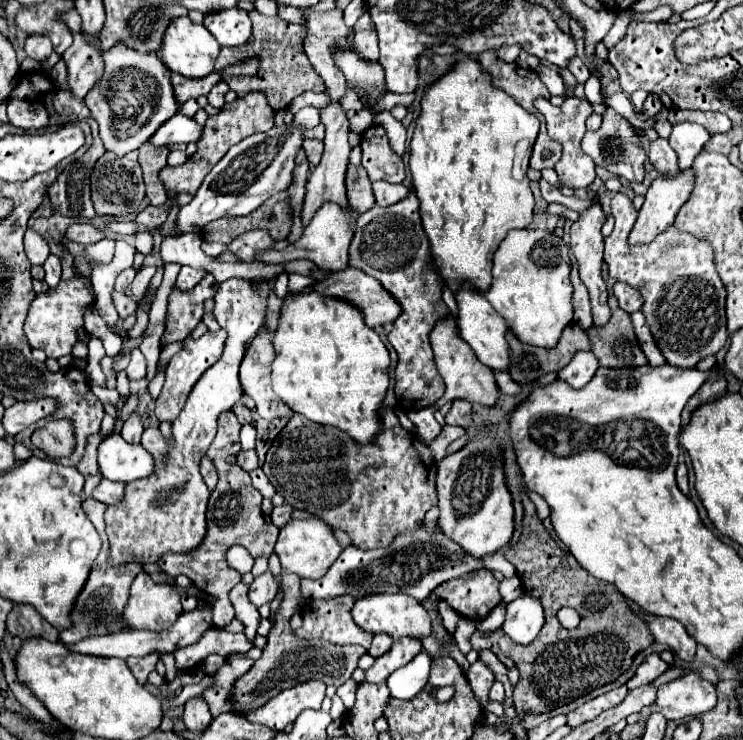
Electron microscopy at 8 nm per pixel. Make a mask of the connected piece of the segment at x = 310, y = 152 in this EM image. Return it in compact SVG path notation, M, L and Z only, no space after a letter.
M308 139L308 141L304 141L304 145L302 145L302 149L306 151L306 155L308 155L308 161L312 163L312 165L318 165L320 163L320 157L322 157L322 141L318 141L318 139Z

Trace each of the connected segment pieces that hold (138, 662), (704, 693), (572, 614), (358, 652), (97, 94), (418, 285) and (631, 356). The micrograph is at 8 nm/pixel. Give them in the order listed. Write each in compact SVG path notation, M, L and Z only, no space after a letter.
M146 655L146 657L136 657L136 659L126 659L126 663L128 663L130 671L134 673L136 681L140 685L144 685L148 681L148 673L156 669L158 659L156 659L156 655Z
M696 673L682 675L658 689L656 705L642 709L640 723L646 723L652 713L662 713L666 719L688 719L716 707L716 689L710 681Z
M562 607L559 610L559 621L566 629L574 629L578 626L580 622L579 614L570 607Z
M282 569L280 589L282 589L282 601L276 611L272 629L268 633L268 645L264 647L262 657L254 663L254 667L236 681L236 687L232 693L234 707L240 711L262 707L268 699L276 697L280 691L294 687L296 683L304 683L304 681L312 681L312 679L322 681L326 685L340 687L342 683L346 683L352 677L352 671L358 667L358 659L366 653L362 647L334 645L334 643L328 643L322 639L310 639L310 641L298 639L294 635L294 631L290 629L288 619L296 611L300 611L304 605L304 599L300 595L300 577Z
M112 47L110 51L104 51L104 63L104 79L100 79L84 101L90 115L100 125L100 139L106 151L124 157L144 145L178 107L172 97L172 85L168 83L168 69L158 55L136 55L136 51L128 51L128 47Z
M408 193L408 197L396 205L384 209L372 207L372 211L366 211L360 219L356 219L350 243L350 267L356 267L380 281L380 285L402 307L400 317L392 323L392 331L388 333L388 341L398 353L394 377L398 405L404 411L420 411L434 405L444 393L444 381L434 365L430 331L440 319L448 317L450 311L442 301L442 281L430 263L428 239L420 223L418 197L414 193Z
M614 295L608 297L608 305L612 307L612 319L600 329L588 329L592 339L592 353L598 357L602 367L634 369L648 365L648 359L636 339L630 315L620 309Z

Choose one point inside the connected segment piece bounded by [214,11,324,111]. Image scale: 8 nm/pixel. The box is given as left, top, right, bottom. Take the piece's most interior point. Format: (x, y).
(286, 73)

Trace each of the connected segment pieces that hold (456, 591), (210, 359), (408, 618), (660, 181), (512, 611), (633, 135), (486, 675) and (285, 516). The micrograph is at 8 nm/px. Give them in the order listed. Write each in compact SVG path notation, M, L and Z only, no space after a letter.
M476 571L472 575L442 583L436 587L436 595L458 615L470 621L484 619L500 603L498 581L490 571Z
M220 329L216 333L206 333L202 335L200 339L192 339L192 337L186 337L186 345L184 349L174 355L168 363L168 369L166 369L166 381L164 381L164 387L162 387L162 393L160 397L156 399L156 417L160 421L174 421L176 415L184 409L184 403L188 399L188 391L192 391L192 385L196 383L196 379L200 379L200 375L212 367L220 357L222 357L222 351L224 351L224 341L226 341L226 331Z
M372 595L372 599L360 599L352 607L352 619L360 629L372 635L386 633L394 641L402 637L424 639L432 633L432 619L428 611L420 605L420 601L412 599L410 595Z
M684 169L674 177L658 175L652 181L638 213L638 221L630 231L630 243L650 243L674 223L678 209L688 201L694 189L692 173L692 169Z
M524 593L516 601L506 607L506 621L502 623L502 631L520 645L528 645L536 639L544 625L544 609L542 603Z
M606 105L606 111L602 113L600 129L598 131L586 131L586 135L582 139L582 149L594 159L594 163L596 163L596 159L602 159L602 167L604 167L604 159L608 159L608 171L614 175L622 175L630 183L634 183L634 181L640 183L644 179L644 161L648 155L640 143L640 135L610 105Z
M476 661L470 671L466 673L468 677L468 683L472 687L472 691L476 693L478 697L478 703L482 707L488 705L488 693L490 693L490 687L494 683L494 673L488 669L488 665L484 661Z
M286 503L284 505L280 505L280 507L274 507L272 509L272 523L276 525L276 527L284 527L288 521L290 521L290 513L292 513L292 507L288 507Z

